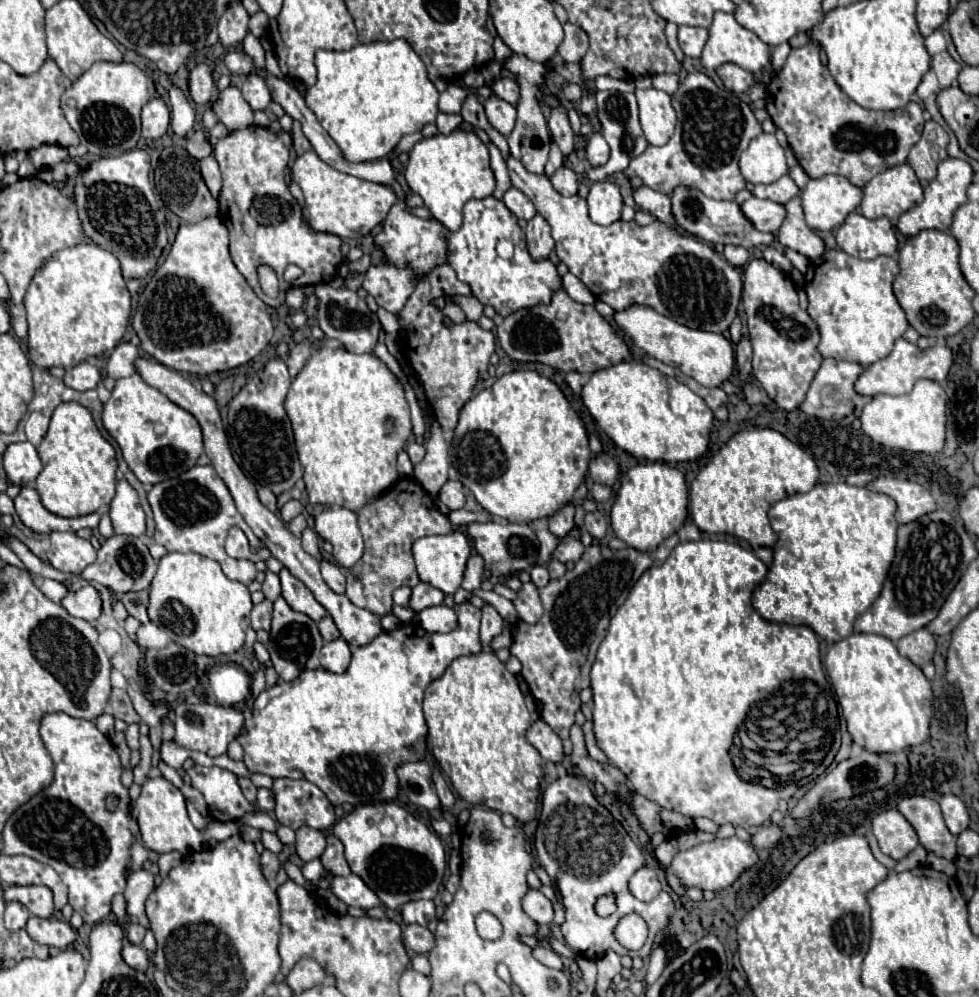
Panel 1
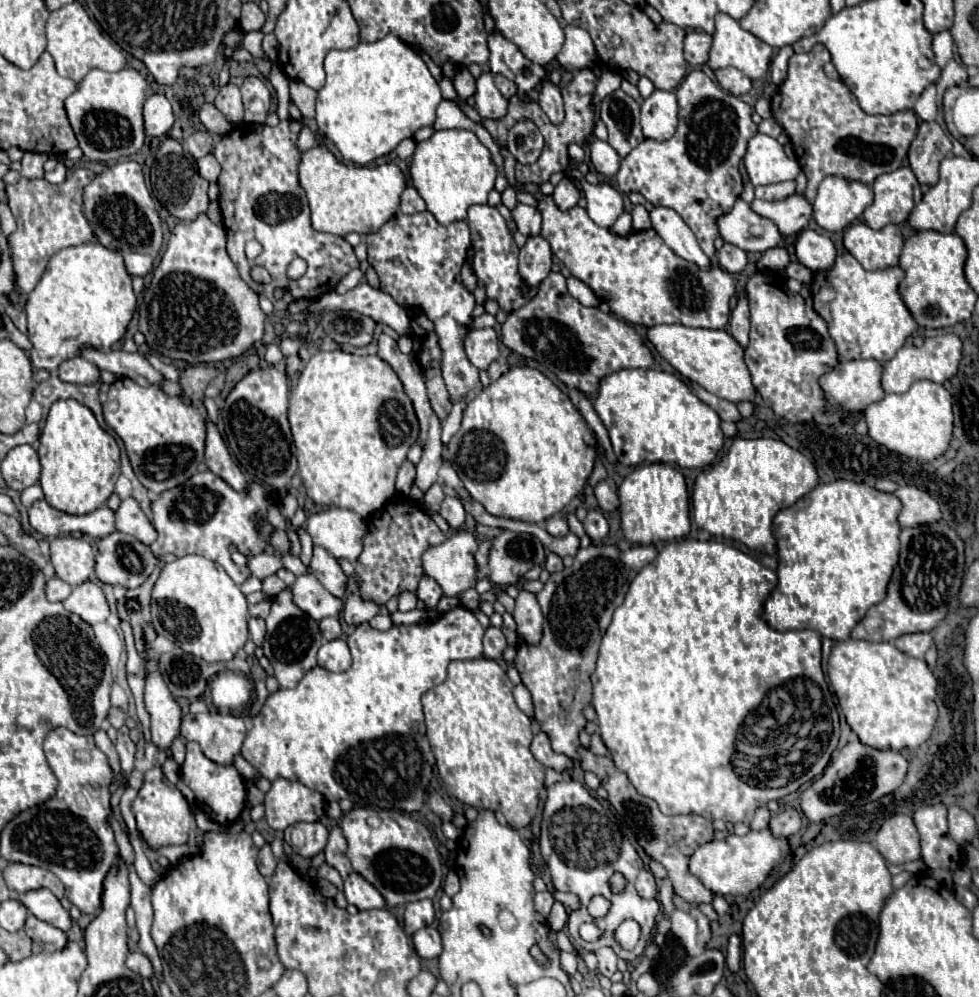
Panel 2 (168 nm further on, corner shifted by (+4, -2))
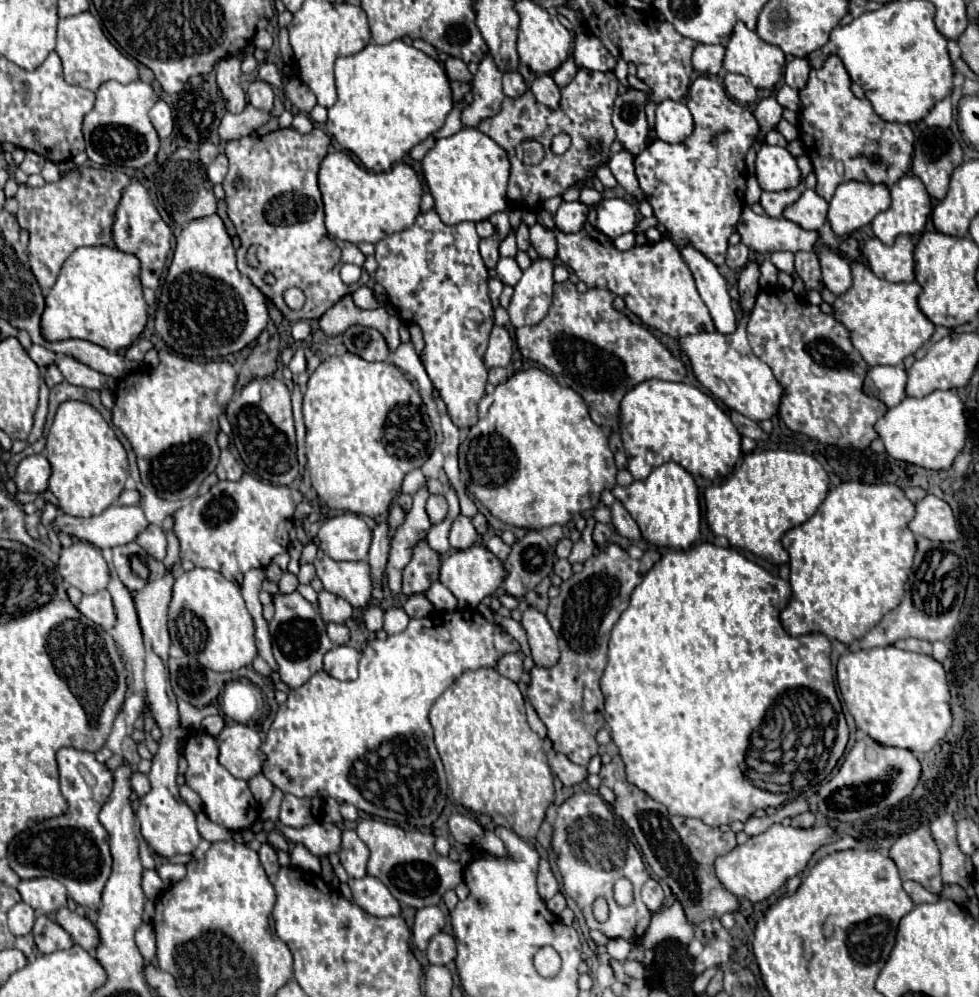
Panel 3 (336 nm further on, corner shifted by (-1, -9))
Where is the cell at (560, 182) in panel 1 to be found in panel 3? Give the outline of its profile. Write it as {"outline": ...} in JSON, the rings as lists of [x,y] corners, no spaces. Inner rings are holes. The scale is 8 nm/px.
{"outline":[[[562,202],[562,206],[558,208],[554,220],[556,220],[556,228],[560,232],[580,232],[582,224],[588,218],[588,206],[580,204],[580,202]]]}

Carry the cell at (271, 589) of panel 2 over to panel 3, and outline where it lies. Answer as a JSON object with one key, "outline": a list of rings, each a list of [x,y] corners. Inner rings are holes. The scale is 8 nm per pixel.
{"outline":[[[286,572],[278,582],[278,592],[282,592],[282,594],[294,592],[296,588],[298,588],[298,578],[292,572]]]}

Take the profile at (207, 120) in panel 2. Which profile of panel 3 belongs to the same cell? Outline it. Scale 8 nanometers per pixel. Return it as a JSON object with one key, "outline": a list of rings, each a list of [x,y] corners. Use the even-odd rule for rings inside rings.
{"outline":[[[246,104],[246,108],[240,114],[226,114],[220,122],[218,134],[222,140],[230,142],[242,136],[248,136],[252,130],[264,126],[270,120],[270,112],[258,112],[252,104]]]}

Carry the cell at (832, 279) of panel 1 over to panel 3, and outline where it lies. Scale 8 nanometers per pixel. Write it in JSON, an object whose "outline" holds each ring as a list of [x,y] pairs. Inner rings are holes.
{"outline":[[[852,262],[852,288],[836,298],[834,316],[850,330],[850,340],[856,350],[864,356],[868,366],[888,364],[896,366],[920,346],[924,346],[932,334],[934,324],[922,314],[918,306],[918,296],[922,292],[918,282],[888,282],[878,278],[870,268]]]}

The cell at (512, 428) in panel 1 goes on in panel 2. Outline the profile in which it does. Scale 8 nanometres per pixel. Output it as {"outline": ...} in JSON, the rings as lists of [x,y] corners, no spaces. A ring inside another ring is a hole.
{"outline":[[[513,367],[467,403],[461,429],[451,437],[447,451],[449,463],[457,471],[465,489],[487,509],[487,513],[541,523],[559,513],[583,491],[595,463],[595,437],[585,429],[583,417],[573,407],[571,399],[551,379],[537,369]]]}

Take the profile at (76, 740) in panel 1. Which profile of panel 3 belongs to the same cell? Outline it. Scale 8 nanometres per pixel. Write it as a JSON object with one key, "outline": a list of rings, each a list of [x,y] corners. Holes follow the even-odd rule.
{"outline":[[[62,748],[56,758],[60,768],[60,789],[68,802],[68,812],[20,832],[8,846],[8,862],[22,880],[40,876],[56,878],[68,888],[68,894],[76,904],[98,910],[100,894],[112,866],[108,832],[100,824],[98,812],[112,792],[112,774],[92,752]]]}

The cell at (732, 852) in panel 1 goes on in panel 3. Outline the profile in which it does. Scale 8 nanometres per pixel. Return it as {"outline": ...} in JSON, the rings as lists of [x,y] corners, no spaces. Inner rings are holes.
{"outline":[[[772,824],[766,832],[750,838],[744,846],[736,846],[730,854],[716,858],[716,876],[732,894],[760,902],[774,894],[784,882],[804,872],[810,858],[816,850],[826,844],[836,842],[834,826],[818,826],[818,828],[792,828],[782,824]]]}

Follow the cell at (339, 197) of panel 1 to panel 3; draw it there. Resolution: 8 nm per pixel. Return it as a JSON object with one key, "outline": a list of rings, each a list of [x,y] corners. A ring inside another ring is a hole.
{"outline":[[[348,152],[328,154],[318,172],[318,184],[324,200],[326,230],[336,240],[352,244],[372,242],[376,244],[388,234],[410,228],[414,218],[420,214],[422,184],[418,174],[408,164],[396,164],[386,172],[368,172],[358,166]]]}

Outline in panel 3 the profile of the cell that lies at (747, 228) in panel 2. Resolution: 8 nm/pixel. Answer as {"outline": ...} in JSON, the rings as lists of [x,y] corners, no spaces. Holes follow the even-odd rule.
{"outline":[[[744,206],[738,232],[742,236],[742,242],[752,248],[754,252],[774,252],[774,250],[814,250],[814,246],[820,242],[820,234],[814,230],[804,230],[802,226],[786,220],[786,218],[770,218],[770,216],[758,216],[750,210],[750,206]]]}

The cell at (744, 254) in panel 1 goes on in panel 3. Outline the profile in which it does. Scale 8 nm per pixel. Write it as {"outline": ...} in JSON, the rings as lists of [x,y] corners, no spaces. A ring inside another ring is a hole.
{"outline":[[[736,244],[736,246],[730,246],[728,248],[728,254],[726,254],[726,264],[734,270],[740,270],[748,264],[748,258],[750,258],[750,248],[746,248],[746,244]]]}

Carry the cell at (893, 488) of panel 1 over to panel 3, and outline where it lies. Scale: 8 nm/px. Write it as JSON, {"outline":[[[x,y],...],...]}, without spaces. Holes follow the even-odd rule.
{"outline":[[[928,494],[924,500],[916,504],[916,516],[910,522],[910,530],[916,536],[924,536],[928,540],[938,542],[958,540],[958,528],[952,508],[948,506],[948,502],[932,494]]]}

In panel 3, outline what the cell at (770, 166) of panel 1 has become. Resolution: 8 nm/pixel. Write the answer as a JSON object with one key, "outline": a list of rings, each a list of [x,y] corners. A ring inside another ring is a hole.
{"outline":[[[764,144],[756,156],[756,178],[762,190],[788,190],[802,182],[796,158],[782,146]]]}

